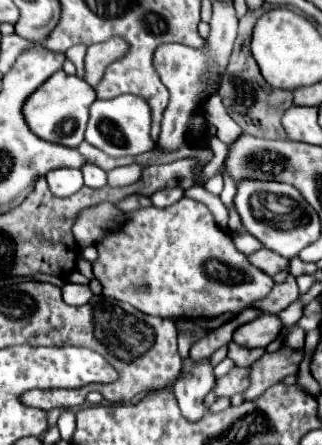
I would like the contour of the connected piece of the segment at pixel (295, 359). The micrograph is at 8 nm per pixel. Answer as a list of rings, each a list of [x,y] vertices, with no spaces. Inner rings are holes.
[[[288,348],[264,354],[250,366],[250,386],[244,392],[244,400],[256,400],[270,386],[282,382],[286,376],[294,376],[298,372],[302,358],[304,352],[288,352]]]

